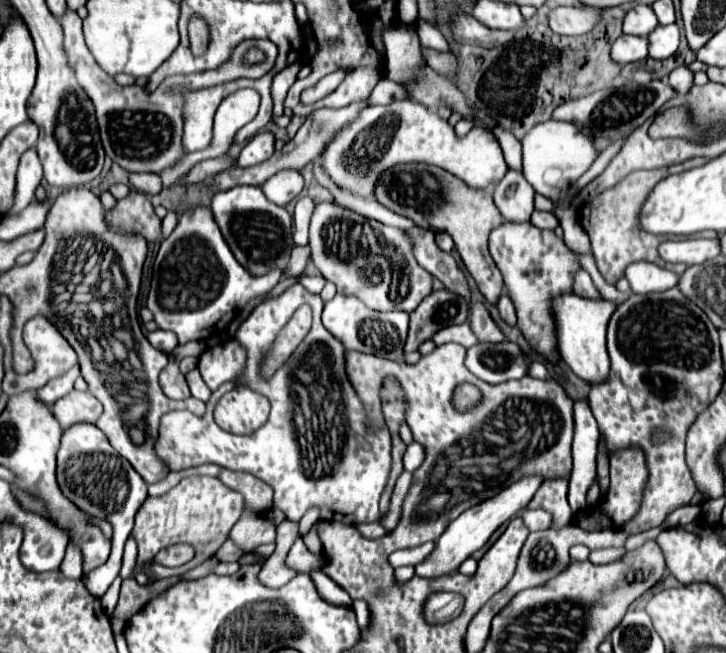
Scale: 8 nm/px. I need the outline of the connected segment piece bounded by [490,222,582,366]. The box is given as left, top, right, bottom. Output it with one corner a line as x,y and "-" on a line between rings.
504,222
500,228
492,230
490,254
504,276
504,290
514,302
522,336
528,340
532,350
558,366
560,356
556,350
556,320
552,316
552,302
554,298
572,292
574,274
582,268
578,256
552,230
544,230
542,234
542,230
530,222

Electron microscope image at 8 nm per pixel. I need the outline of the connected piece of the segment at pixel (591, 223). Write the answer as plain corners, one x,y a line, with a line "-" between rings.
690,158
682,164
676,166
668,166
668,168
656,168
656,170
638,170
634,174
628,174
626,178
622,178
614,188
608,188
604,192
600,192
592,204
585,205
582,208
590,208
588,220
584,220
584,230
588,232
590,240
592,240
592,250
594,250
594,258
598,264
600,274
604,276
604,280
608,284
616,284
620,278
624,278
624,270
628,264
632,262
652,262
658,264
662,268
668,268
676,274
682,274
686,270
684,264
668,264
660,258
658,254
658,246
660,242
670,240
670,236
652,236
648,232
644,232
638,224
638,212
640,212
640,204
644,202
644,196
648,196
648,192
654,188
656,182
660,182
662,178
670,176
670,174
678,174
684,170
690,170
694,166
702,166
706,162
706,158

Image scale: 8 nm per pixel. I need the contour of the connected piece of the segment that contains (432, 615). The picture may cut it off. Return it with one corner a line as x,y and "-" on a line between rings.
434,592
424,602
424,618
428,624
450,622
462,612
462,598
452,592

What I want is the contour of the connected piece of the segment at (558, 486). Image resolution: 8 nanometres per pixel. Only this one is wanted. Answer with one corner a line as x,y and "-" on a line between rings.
568,478
558,480
546,480
530,500
528,508
542,508
552,514
552,526
562,528
568,524

